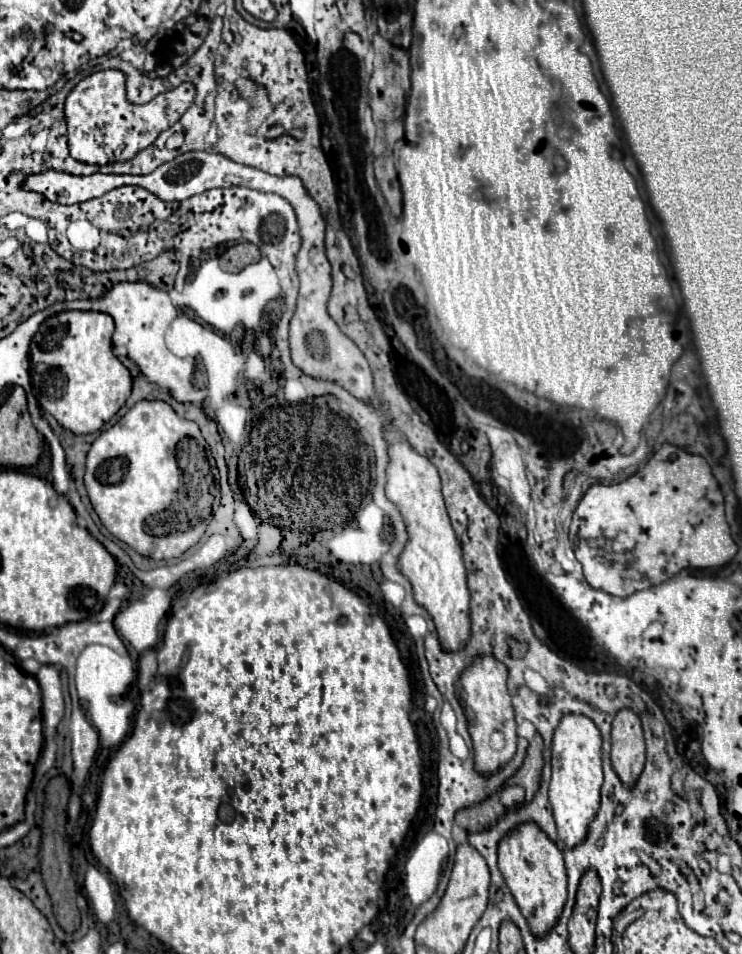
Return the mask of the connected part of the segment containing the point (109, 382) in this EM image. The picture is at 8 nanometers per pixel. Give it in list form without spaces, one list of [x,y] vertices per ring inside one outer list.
[[[65,311],[51,319],[47,319],[33,343],[31,343],[31,383],[37,391],[39,405],[51,413],[61,427],[73,431],[75,435],[89,435],[99,431],[127,401],[131,395],[131,375],[127,367],[113,355],[111,347],[111,335],[113,335],[115,323],[105,313],[95,311]]]

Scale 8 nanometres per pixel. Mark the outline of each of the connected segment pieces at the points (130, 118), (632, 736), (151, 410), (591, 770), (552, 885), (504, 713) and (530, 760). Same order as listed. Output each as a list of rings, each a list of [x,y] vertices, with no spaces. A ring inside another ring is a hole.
[[[99,71],[81,79],[65,101],[65,119],[71,157],[89,165],[129,161],[149,147],[157,135],[181,119],[195,99],[193,83],[157,95],[145,105],[131,105],[125,99],[125,75],[119,71]]]
[[[623,709],[613,717],[611,731],[611,765],[619,779],[633,787],[645,767],[645,739],[641,719]]]
[[[139,401],[117,425],[103,431],[89,449],[85,471],[89,501],[105,529],[143,557],[157,561],[181,557],[203,537],[203,533],[197,533],[197,537],[183,537],[179,533],[155,537],[143,529],[149,515],[155,517],[155,523],[171,523],[175,521],[175,513],[189,509],[189,493],[179,491],[185,473],[175,461],[175,447],[185,437],[201,439],[199,427],[193,421],[179,417],[165,401]],[[113,471],[117,471],[119,477],[113,475]]]
[[[567,715],[561,719],[553,737],[553,779],[549,785],[549,803],[557,823],[557,833],[567,849],[585,841],[589,823],[599,811],[601,803],[601,733],[595,723],[583,715]]]
[[[535,823],[519,825],[499,845],[499,871],[533,935],[545,937],[555,927],[567,899],[567,873],[561,849]]]
[[[485,655],[473,661],[457,681],[457,697],[461,699],[465,717],[469,721],[469,733],[473,739],[475,771],[483,777],[495,775],[505,767],[517,751],[517,725],[511,707],[511,695],[507,691],[507,669],[495,657]]]
[[[535,735],[535,739],[529,743],[527,757],[519,769],[519,773],[513,777],[513,783],[525,789],[525,799],[533,801],[539,785],[541,785],[541,771],[543,771],[543,739]]]

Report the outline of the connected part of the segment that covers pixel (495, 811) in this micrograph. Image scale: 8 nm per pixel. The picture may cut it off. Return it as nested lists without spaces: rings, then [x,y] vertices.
[[[493,795],[493,797],[485,799],[483,803],[477,803],[469,809],[459,811],[455,817],[455,823],[467,833],[479,833],[479,831],[493,827],[499,821],[499,817],[501,817],[499,809],[501,809],[499,797]]]

